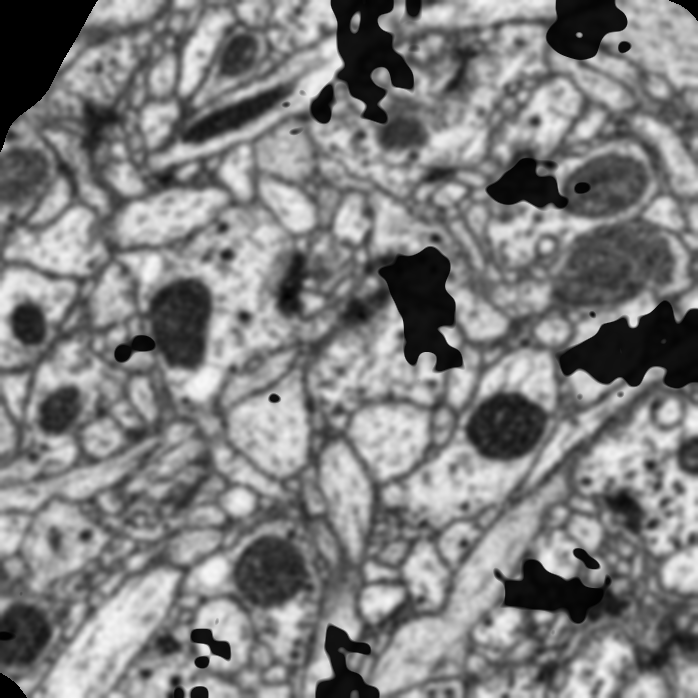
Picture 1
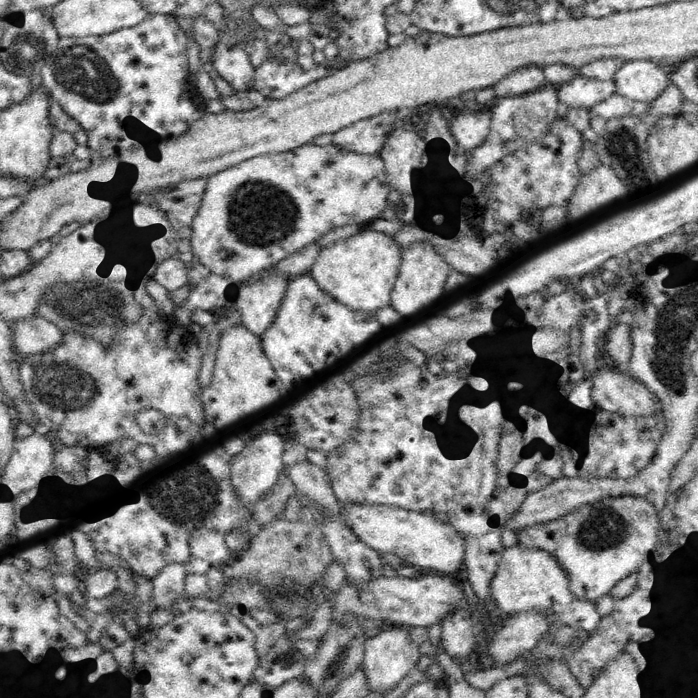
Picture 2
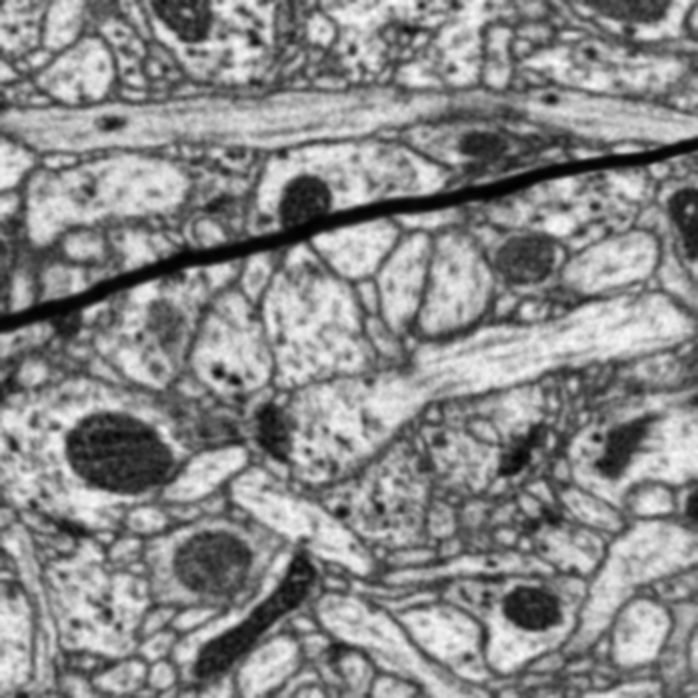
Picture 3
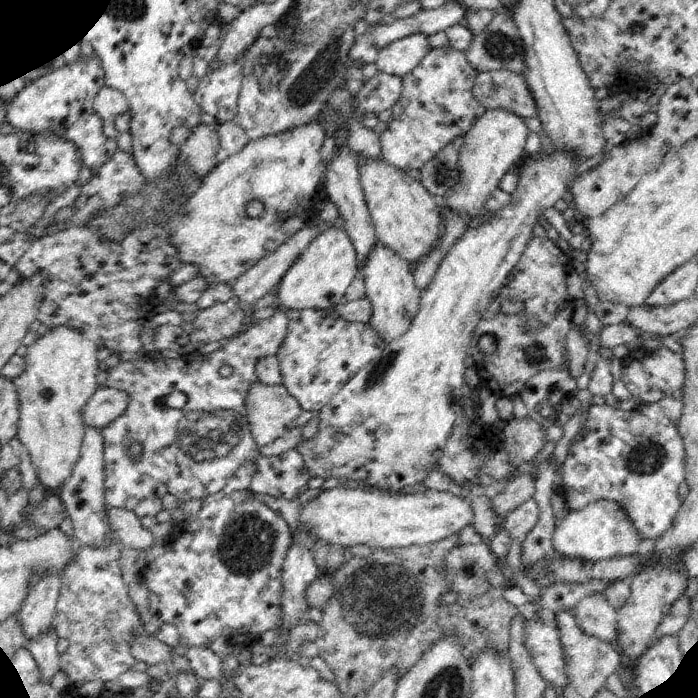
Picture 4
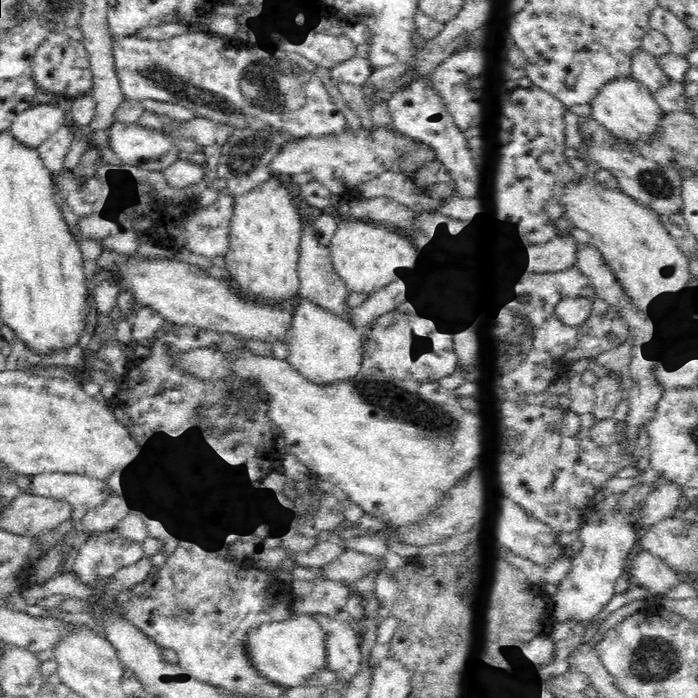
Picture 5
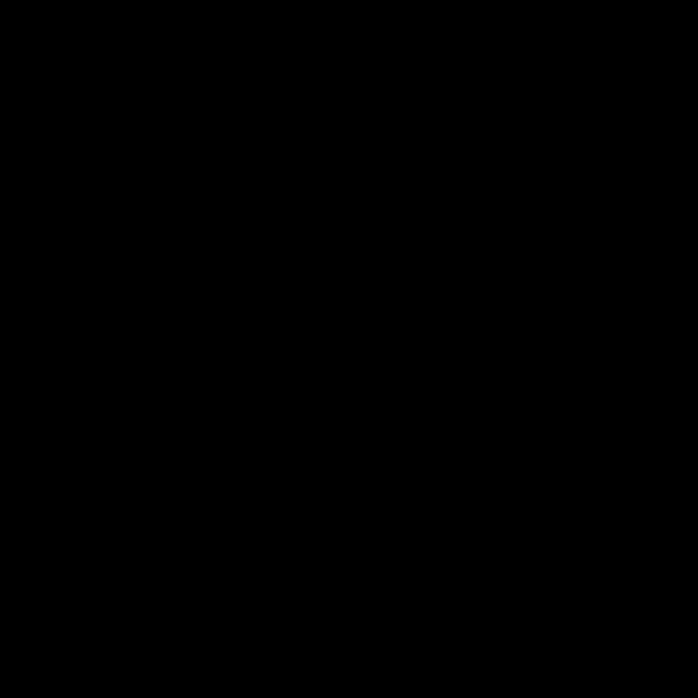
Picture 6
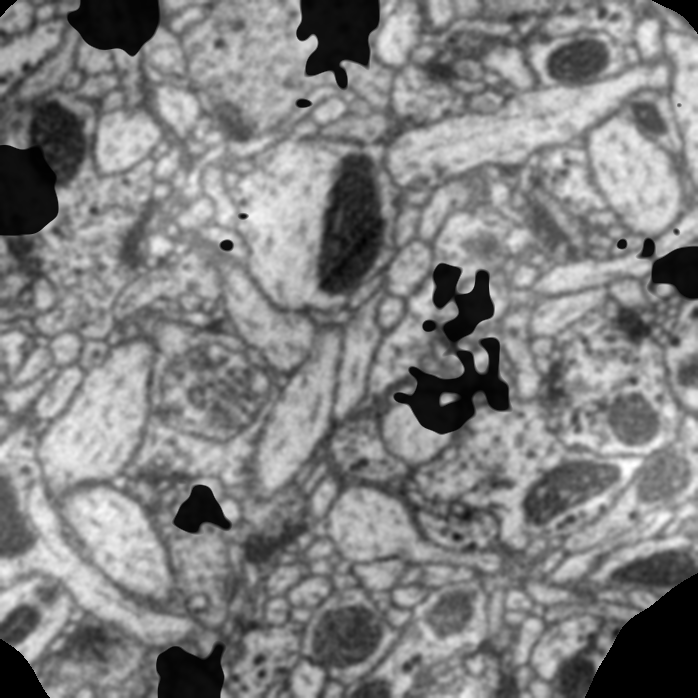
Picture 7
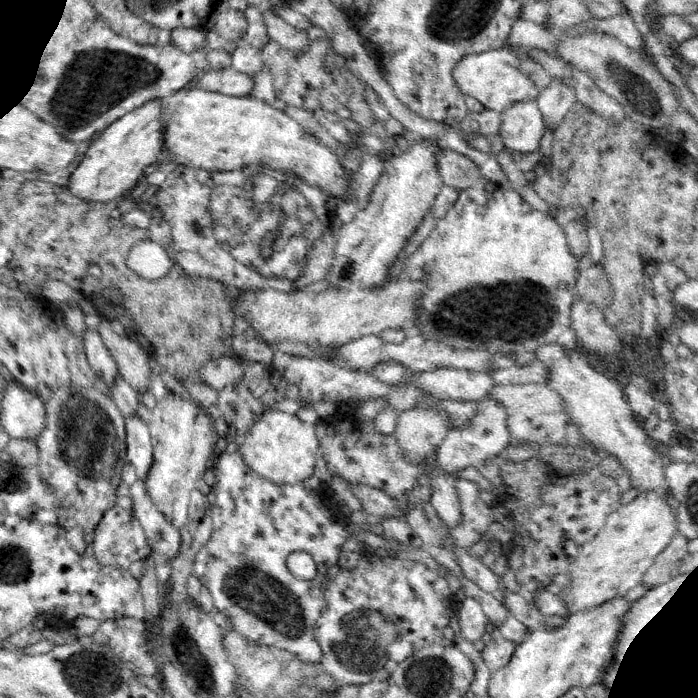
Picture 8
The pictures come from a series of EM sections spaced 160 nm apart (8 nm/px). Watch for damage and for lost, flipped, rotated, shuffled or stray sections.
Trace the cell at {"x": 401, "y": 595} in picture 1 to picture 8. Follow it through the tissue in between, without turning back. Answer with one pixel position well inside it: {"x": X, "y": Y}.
{"x": 21, "y": 414}

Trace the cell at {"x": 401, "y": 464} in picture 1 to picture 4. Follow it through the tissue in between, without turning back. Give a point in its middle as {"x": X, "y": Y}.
{"x": 322, "y": 275}

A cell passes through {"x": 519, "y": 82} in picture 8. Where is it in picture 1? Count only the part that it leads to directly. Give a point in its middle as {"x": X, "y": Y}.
{"x": 71, "y": 244}

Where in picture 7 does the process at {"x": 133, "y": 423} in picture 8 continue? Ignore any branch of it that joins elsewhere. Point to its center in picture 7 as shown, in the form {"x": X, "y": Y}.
{"x": 386, "y": 574}

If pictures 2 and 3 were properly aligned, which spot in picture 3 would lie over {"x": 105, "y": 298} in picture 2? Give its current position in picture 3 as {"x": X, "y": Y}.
{"x": 133, "y": 220}

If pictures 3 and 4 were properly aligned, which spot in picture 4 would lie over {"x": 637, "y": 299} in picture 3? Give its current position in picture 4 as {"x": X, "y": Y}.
{"x": 549, "y": 142}

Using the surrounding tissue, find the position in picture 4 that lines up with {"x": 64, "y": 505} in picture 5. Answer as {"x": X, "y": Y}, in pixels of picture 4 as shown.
{"x": 668, "y": 317}

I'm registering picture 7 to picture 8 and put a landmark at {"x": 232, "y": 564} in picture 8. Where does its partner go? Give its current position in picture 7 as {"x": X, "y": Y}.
{"x": 517, "y": 512}

